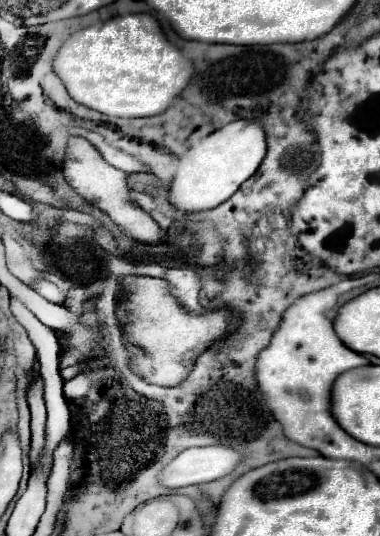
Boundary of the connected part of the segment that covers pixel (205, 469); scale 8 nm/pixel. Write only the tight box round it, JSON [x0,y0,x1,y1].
[160,447,242,489]

